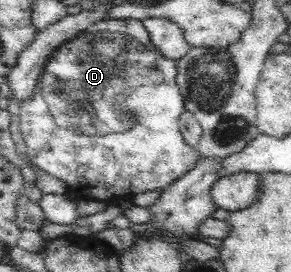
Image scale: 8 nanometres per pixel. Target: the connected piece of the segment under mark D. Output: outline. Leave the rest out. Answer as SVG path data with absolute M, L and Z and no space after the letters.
M134 18L111 19L96 21L90 27L80 31L71 40L62 43L48 58L42 69L41 78L38 79L37 88L30 100L19 105L20 120L18 127L24 137L27 157L42 171L50 173L52 177L64 181L70 189L78 191L82 197L92 200L112 201L124 199L142 191L154 191L160 187L169 186L175 179L181 178L186 171L196 165L200 154L190 144L185 142L179 128L179 117L185 110L185 101L182 97L180 86L177 84L177 60L162 56L160 50L152 44L150 34L142 20Z

